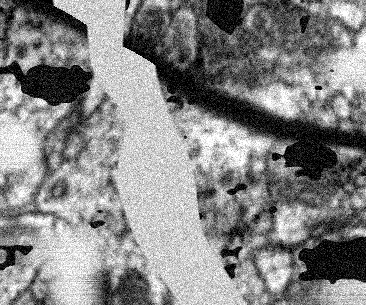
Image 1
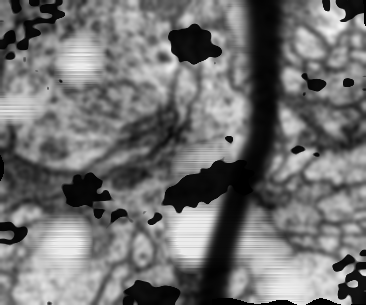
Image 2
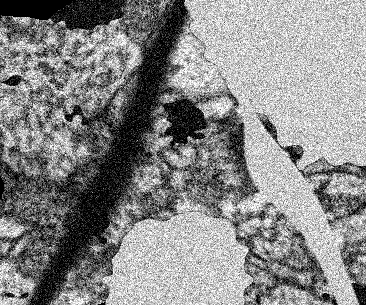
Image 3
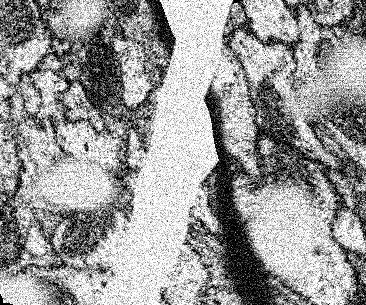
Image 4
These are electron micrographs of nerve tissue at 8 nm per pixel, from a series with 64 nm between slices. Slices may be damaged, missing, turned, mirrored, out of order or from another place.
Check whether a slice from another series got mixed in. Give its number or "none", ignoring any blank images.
4

